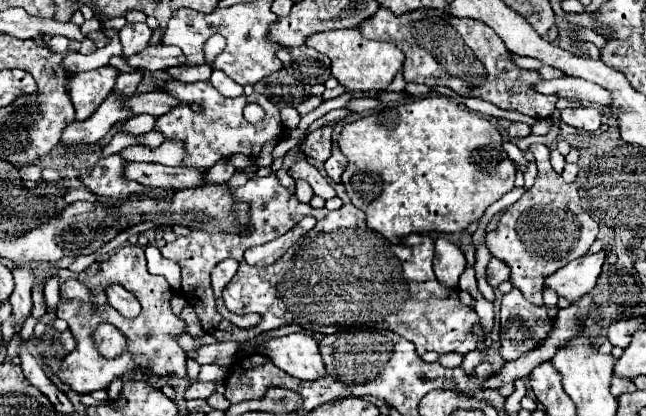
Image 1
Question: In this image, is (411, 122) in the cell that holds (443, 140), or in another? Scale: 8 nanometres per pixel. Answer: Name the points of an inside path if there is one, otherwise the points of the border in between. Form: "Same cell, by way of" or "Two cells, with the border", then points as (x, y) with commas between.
Same cell, by way of (435, 132)

